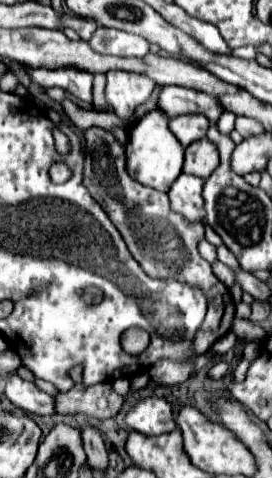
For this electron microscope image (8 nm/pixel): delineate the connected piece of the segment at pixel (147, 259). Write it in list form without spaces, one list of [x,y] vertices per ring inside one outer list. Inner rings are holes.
[[[92,128],[84,132],[84,138],[86,138],[86,164],[84,164],[86,188],[90,190],[92,198],[104,208],[114,226],[120,230],[134,260],[144,268],[148,276],[174,278],[180,282],[200,286],[208,298],[208,314],[204,318],[202,328],[194,334],[192,356],[182,360],[162,358],[156,364],[152,364],[148,370],[156,384],[164,386],[180,384],[190,378],[196,356],[204,354],[218,338],[222,338],[232,328],[234,300],[230,296],[230,290],[212,274],[210,264],[196,250],[198,240],[204,236],[204,224],[202,222],[190,224],[190,220],[186,220],[182,214],[170,208],[166,192],[146,188],[134,178],[130,178],[130,174],[126,172],[124,150],[110,132]]]

